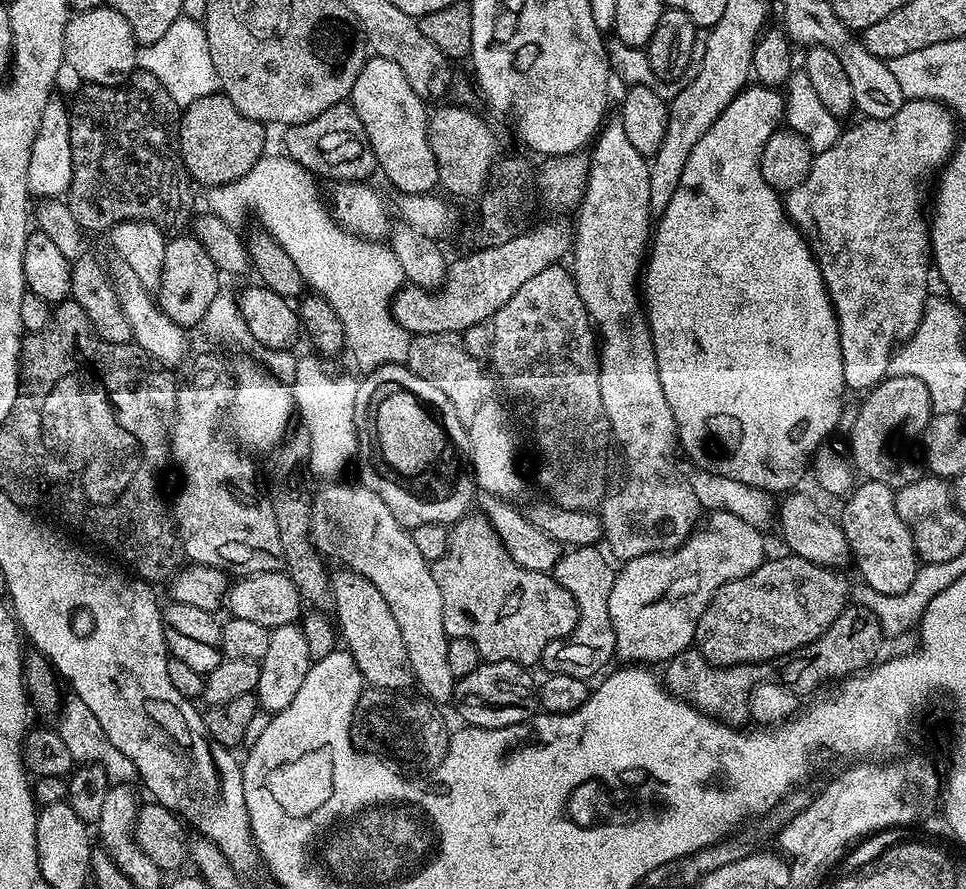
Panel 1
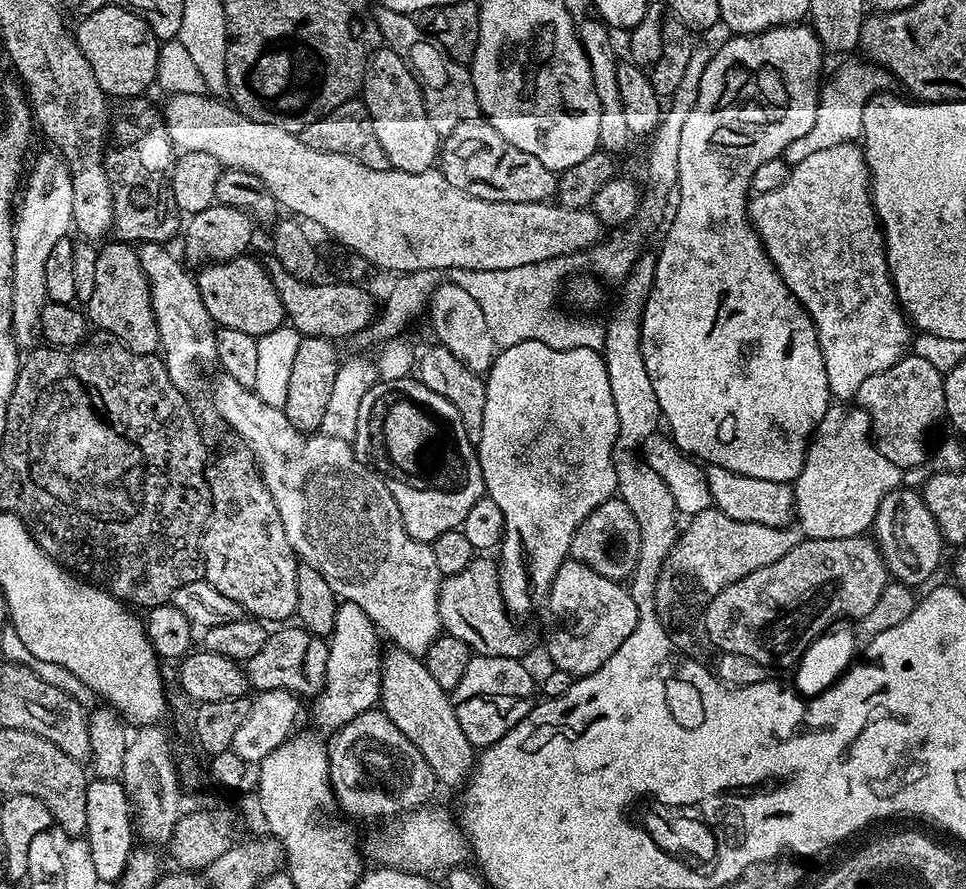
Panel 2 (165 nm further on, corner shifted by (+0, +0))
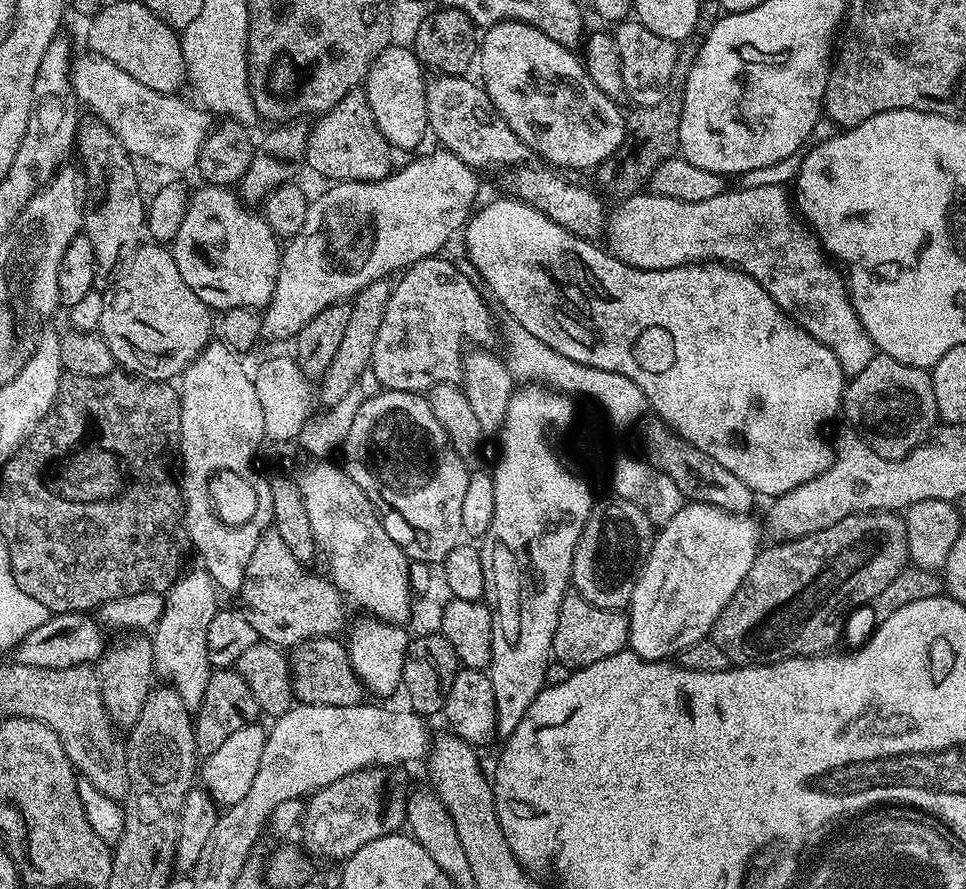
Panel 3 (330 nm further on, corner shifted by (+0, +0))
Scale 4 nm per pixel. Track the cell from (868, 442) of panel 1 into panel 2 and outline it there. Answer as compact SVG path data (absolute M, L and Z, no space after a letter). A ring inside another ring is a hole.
M905 354L898 362L894 362L894 366L878 374L870 374L870 378L866 378L862 386L858 386L858 394L854 400L868 415L870 432L874 437L877 450L886 458L890 458L894 466L898 466L901 470L908 470L908 468L918 467L927 456L929 459L928 431L935 426L936 419L944 416L944 373L930 366L926 358L915 354Z

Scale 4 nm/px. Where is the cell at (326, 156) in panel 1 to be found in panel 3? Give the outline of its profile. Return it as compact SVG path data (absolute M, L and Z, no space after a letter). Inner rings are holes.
M363 87L350 90L338 106L325 112L311 125L304 159L307 167L312 167L328 182L342 180L381 180L394 170L392 164L394 149L386 142L378 122L374 122L374 110L366 98Z

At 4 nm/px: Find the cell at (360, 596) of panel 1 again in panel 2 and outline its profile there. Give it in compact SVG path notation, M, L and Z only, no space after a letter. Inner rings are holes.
M395 646L383 653L381 661L379 707L398 726L414 746L430 762L430 770L434 770L437 781L448 788L459 789L472 775L474 767L474 749L462 734L462 726L458 726L458 718L452 709L452 697L434 678L430 678L430 670L426 670L423 659L412 656Z

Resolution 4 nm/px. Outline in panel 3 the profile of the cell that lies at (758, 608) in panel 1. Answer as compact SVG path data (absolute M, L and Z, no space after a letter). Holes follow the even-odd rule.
M865 512L862 516L842 518L842 522L834 522L834 526L826 526L826 530L806 534L797 540L776 542L771 546L773 548L768 548L768 546L761 547L760 551L756 553L754 566L750 566L750 574L746 574L742 586L738 586L734 598L730 598L730 602L726 602L722 614L716 620L716 625L712 627L710 633L711 640L718 646L722 646L722 650L726 650L729 661L736 666L773 664L795 656L818 656L835 649L832 647L839 642L840 635L844 632L844 623L847 622L848 615L855 610L856 604L871 605L874 597L882 594L882 590L886 590L886 586L890 586L890 582L894 582L894 578L898 578L900 571L909 567L910 564L904 518L903 515L894 512Z

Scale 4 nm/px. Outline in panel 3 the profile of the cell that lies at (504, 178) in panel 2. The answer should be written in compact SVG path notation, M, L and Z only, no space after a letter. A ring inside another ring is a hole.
M517 166L507 173L507 195L511 199L521 200L530 206L534 206L534 210L546 214L546 218L558 222L558 226L562 226L567 232L572 232L584 240L599 241L606 232L606 208L604 212L603 204L605 201L595 191L592 193L590 189L583 188L580 184L574 184L570 180L563 180L560 177L563 175L551 167L532 167Z

